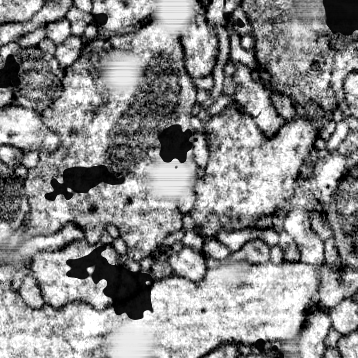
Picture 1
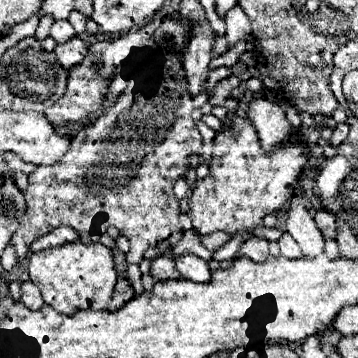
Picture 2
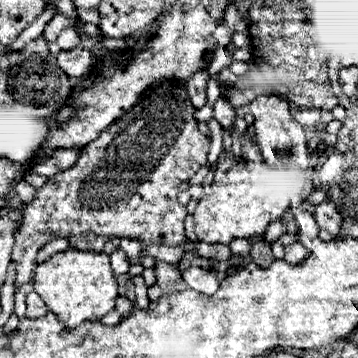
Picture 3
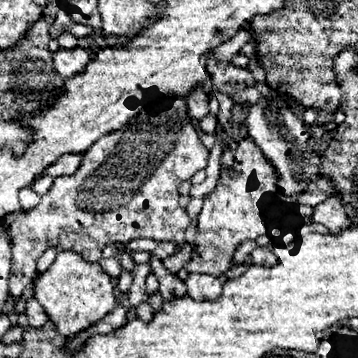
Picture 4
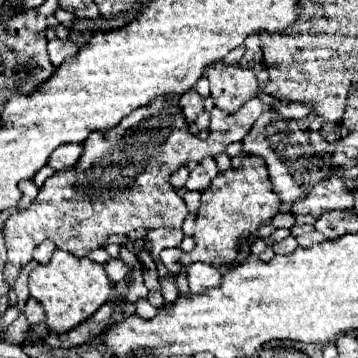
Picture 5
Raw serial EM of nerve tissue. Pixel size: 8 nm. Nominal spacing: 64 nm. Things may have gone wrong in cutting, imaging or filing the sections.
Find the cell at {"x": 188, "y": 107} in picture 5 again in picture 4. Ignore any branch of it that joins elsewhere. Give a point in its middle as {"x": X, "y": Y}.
{"x": 199, "y": 108}

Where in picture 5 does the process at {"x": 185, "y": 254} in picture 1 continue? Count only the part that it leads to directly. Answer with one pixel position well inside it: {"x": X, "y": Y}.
{"x": 202, "y": 277}

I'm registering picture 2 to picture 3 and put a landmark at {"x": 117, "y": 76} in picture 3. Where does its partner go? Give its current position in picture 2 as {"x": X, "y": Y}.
{"x": 113, "y": 68}

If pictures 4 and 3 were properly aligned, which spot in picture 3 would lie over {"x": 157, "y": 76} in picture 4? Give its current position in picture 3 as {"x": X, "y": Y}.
{"x": 157, "y": 74}

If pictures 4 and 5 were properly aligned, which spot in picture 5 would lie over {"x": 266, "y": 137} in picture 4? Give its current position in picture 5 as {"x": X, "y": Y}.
{"x": 270, "y": 147}

